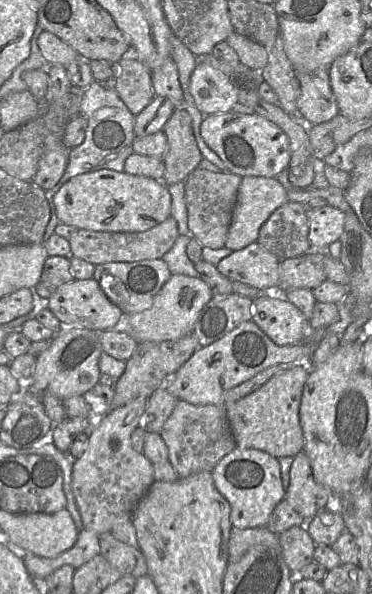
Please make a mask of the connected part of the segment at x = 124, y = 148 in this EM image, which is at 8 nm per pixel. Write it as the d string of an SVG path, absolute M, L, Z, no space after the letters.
M92 81L87 88L82 90L80 115L87 120L84 141L79 146L70 149L68 164L59 182L53 188L44 191L50 208L50 219L45 229L44 242L55 233L54 230L60 223L56 215L53 197L67 181L77 175L100 169L124 172L126 159L134 153L132 144L135 138L135 116L121 101L114 88L106 88L97 81Z

